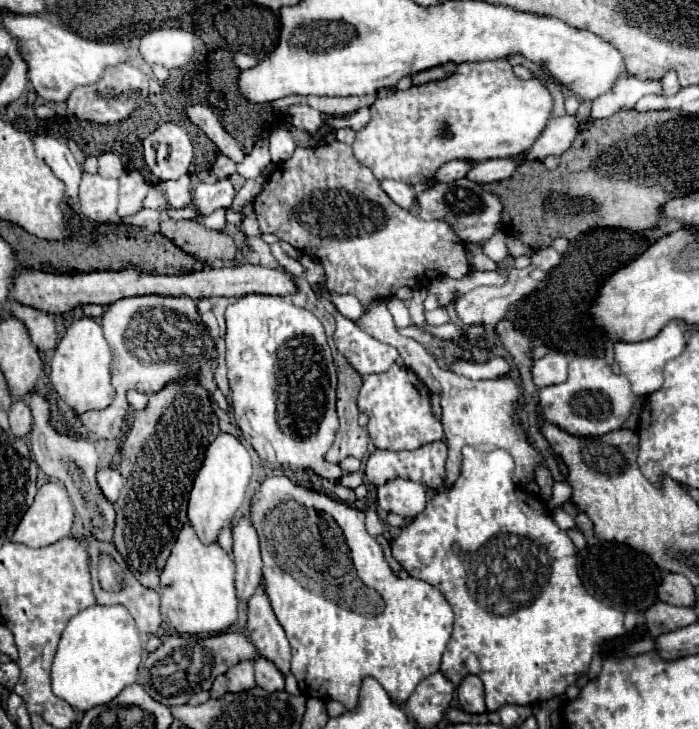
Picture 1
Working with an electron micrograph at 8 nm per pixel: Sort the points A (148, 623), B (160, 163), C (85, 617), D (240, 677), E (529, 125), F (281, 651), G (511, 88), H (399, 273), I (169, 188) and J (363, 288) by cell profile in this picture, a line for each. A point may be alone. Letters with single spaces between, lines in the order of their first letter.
A
B
C
D
E G
F
H J
I

